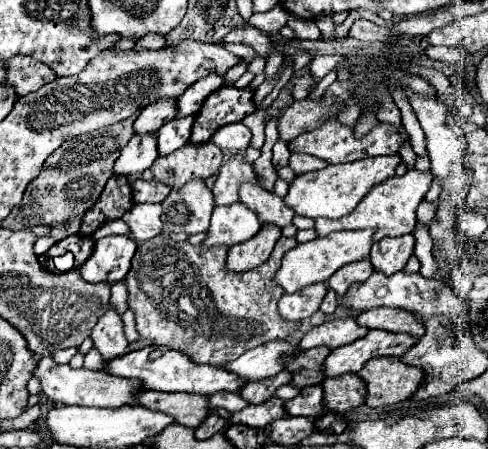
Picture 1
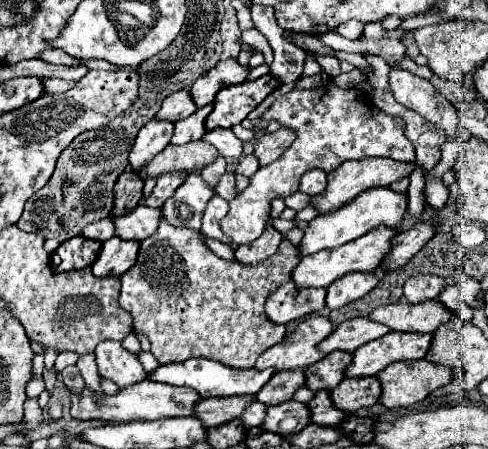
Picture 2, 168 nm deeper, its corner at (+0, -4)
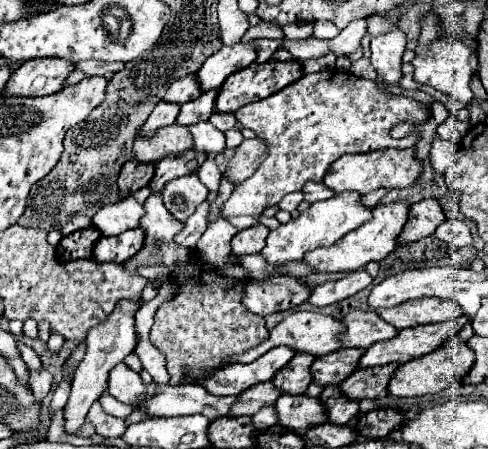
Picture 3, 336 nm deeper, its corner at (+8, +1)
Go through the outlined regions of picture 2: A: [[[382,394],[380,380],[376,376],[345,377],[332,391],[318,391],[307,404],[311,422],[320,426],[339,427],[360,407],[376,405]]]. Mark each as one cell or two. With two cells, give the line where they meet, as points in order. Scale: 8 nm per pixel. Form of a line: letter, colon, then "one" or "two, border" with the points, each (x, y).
A: two, border (329, 392), (333, 404), (348, 414)

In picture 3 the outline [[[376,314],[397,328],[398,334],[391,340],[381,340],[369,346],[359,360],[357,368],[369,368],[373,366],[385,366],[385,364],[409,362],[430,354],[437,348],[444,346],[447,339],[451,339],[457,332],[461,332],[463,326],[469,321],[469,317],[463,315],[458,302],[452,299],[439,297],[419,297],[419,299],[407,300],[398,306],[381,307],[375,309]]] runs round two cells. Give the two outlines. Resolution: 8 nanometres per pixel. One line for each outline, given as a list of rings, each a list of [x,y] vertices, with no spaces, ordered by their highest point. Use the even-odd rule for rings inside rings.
[[[421,296],[419,299],[407,300],[398,306],[381,307],[375,311],[382,320],[398,331],[418,325],[446,322],[463,315],[455,300]]]
[[[460,315],[458,318],[446,322],[438,322],[435,324],[418,325],[414,327],[399,330],[398,334],[391,340],[381,340],[369,346],[359,360],[357,368],[369,368],[373,366],[385,366],[385,364],[409,362],[415,358],[420,358],[426,354],[430,354],[437,348],[444,346],[447,339],[451,339],[457,332],[461,332],[463,326],[469,321],[466,315]]]

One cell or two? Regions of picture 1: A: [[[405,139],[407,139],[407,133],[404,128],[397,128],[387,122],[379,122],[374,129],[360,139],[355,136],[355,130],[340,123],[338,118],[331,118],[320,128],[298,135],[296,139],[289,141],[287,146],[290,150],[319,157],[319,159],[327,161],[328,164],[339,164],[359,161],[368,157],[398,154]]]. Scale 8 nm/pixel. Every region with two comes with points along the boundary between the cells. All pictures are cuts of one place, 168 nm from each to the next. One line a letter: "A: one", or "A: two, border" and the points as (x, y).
A: one

